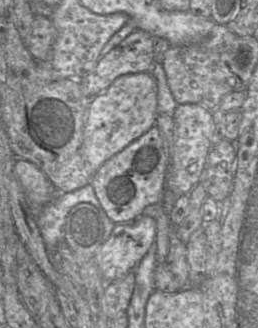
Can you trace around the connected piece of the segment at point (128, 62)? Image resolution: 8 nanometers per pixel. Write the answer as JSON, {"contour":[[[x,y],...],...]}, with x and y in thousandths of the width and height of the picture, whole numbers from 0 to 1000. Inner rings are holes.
{"contour":[[[523,91],[388,177],[368,207],[310,241],[322,287],[364,299],[407,280],[461,235],[578,223],[597,192],[597,110]]]}

